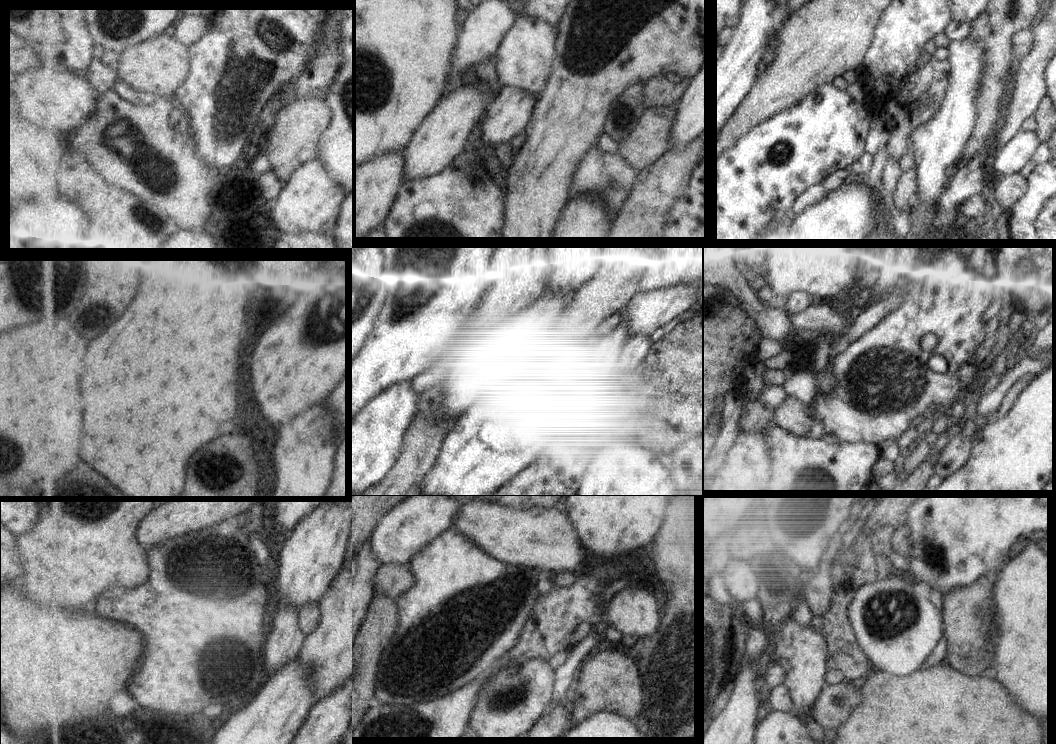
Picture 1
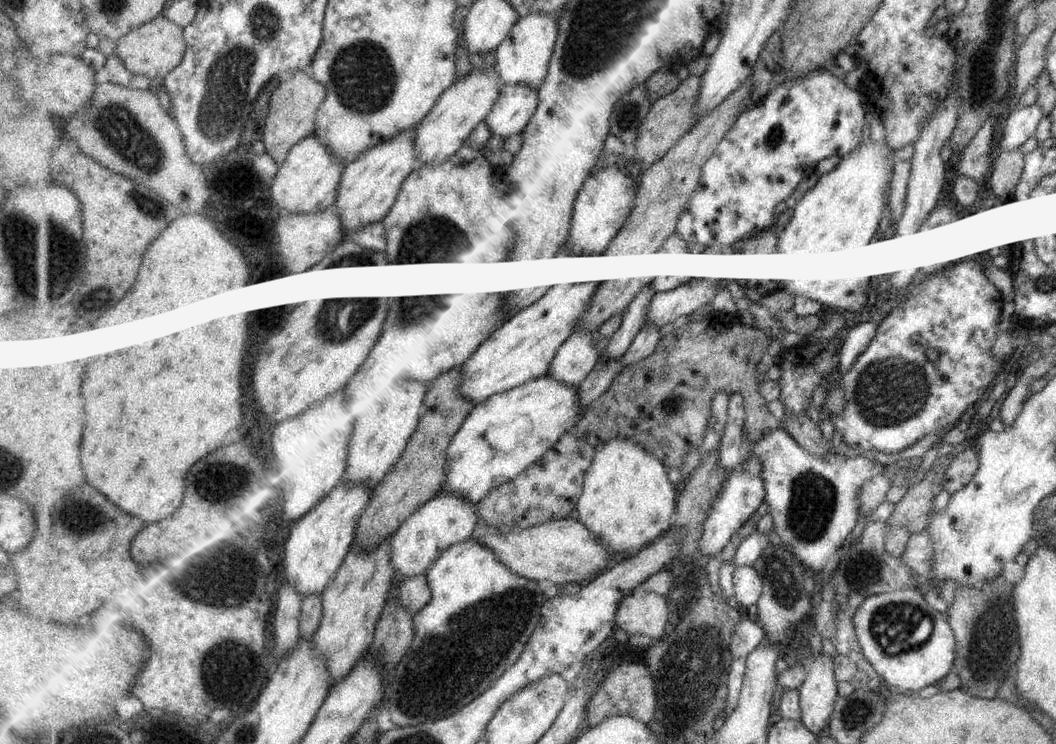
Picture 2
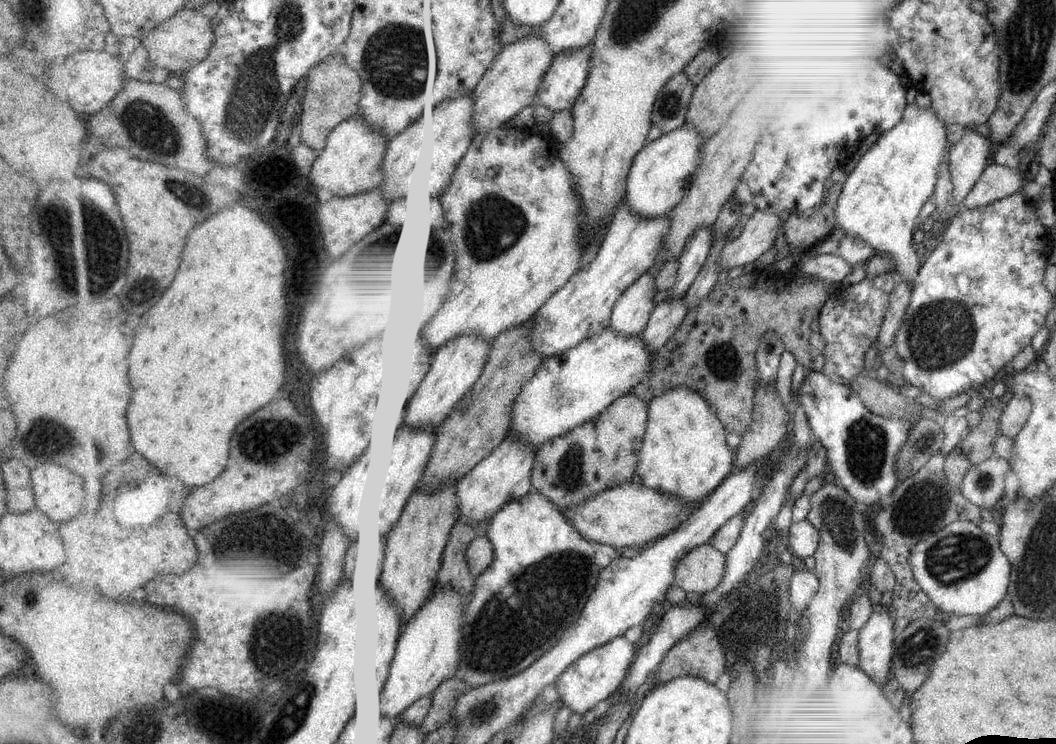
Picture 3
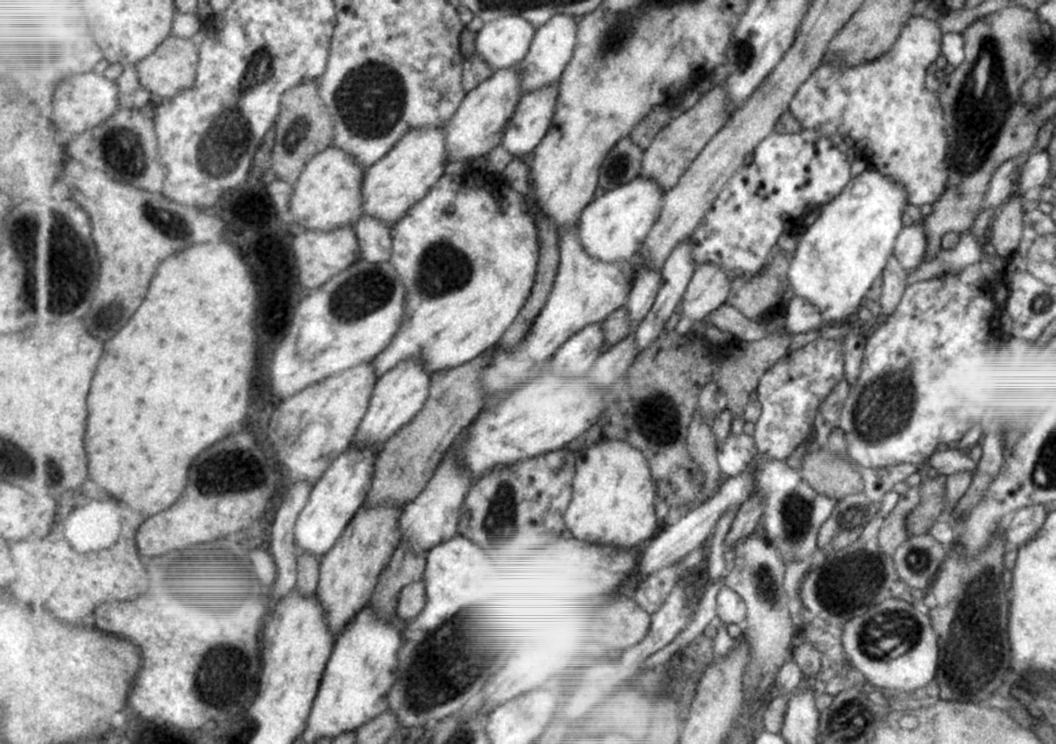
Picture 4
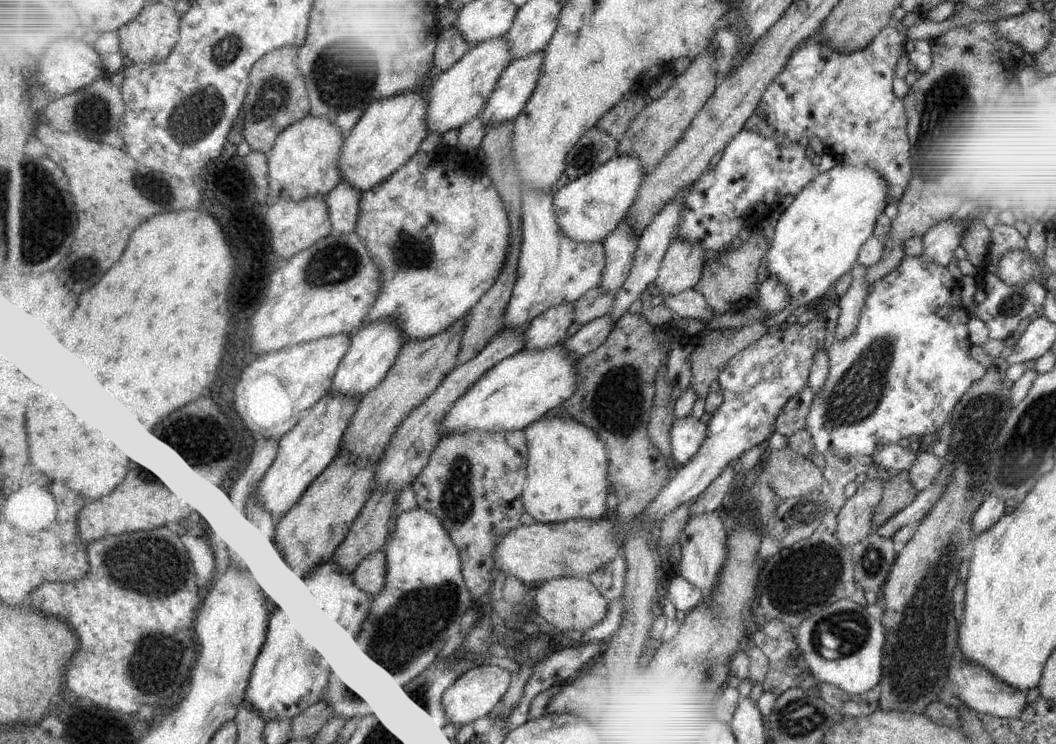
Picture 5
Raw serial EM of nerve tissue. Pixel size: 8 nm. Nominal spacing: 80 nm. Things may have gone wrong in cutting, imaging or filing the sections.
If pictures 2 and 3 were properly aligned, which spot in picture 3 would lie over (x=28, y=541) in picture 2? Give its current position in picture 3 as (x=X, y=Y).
(x=73, y=510)

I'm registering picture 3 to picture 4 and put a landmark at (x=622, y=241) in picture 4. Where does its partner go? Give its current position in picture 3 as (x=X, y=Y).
(x=678, y=182)

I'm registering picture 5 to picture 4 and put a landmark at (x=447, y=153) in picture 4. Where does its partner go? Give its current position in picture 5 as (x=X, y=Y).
(x=415, y=134)

